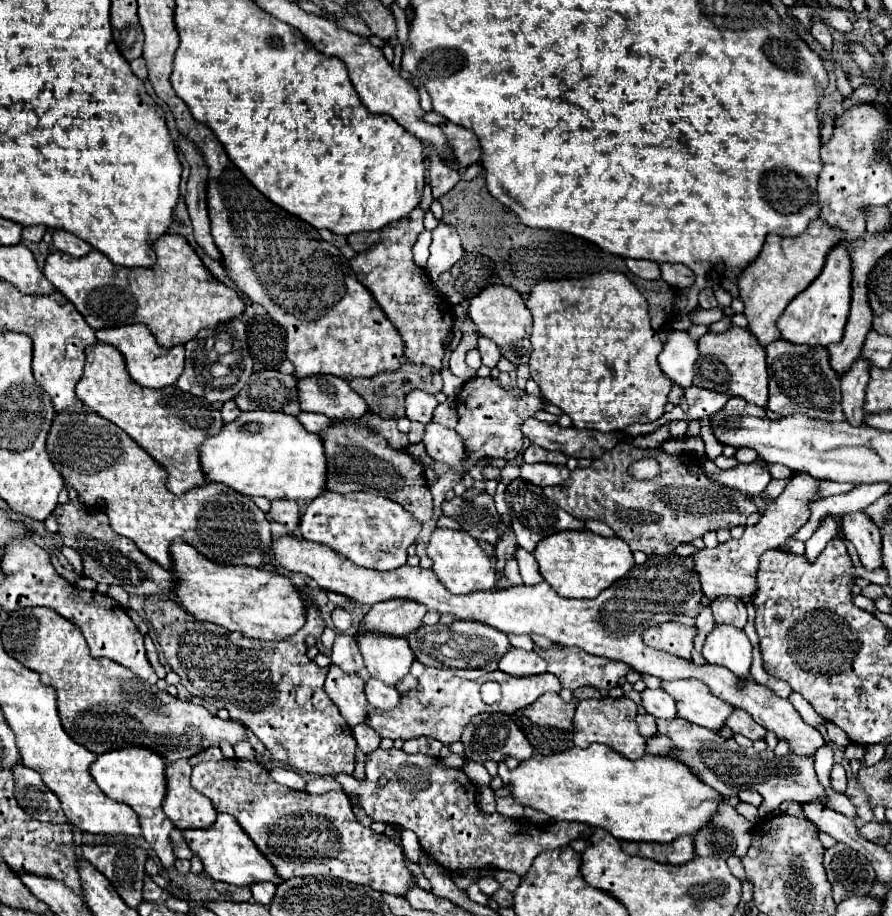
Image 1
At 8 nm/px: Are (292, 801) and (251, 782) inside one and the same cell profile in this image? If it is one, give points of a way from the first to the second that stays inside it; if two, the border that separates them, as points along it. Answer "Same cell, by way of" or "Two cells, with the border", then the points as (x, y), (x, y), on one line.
Same cell, by way of (268, 804)

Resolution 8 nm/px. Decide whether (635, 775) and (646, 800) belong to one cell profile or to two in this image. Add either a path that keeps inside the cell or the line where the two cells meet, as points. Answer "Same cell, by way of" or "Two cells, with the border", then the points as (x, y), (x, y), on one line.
Same cell, by way of (659, 794), (650, 800)

